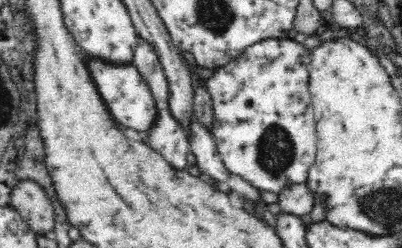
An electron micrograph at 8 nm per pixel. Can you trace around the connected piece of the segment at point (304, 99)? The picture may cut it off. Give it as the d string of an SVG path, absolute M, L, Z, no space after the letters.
M291 38L265 39L259 41L259 43L256 43L255 45L250 45L250 47L243 52L243 55L218 67L215 69L212 76L203 81L206 90L211 94L213 104L213 125L211 125L212 136L225 167L230 173L241 176L245 181L251 183L253 187L263 189L263 191L269 191L269 193L275 193L275 195L281 193L281 191L283 191L285 187L289 187L291 183L306 183L308 171L315 163L318 137L316 132L316 119L308 84L308 65L311 61L310 51L311 49L305 47L304 43L299 43Z

